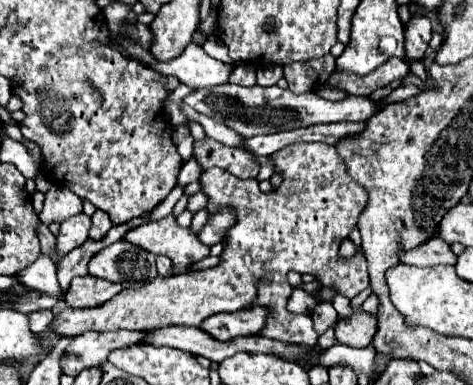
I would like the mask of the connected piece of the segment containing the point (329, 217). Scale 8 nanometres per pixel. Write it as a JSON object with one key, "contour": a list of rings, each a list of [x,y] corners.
{"contour":[[[301,142],[301,144],[289,144],[275,154],[271,154],[273,160],[273,172],[283,176],[283,182],[279,190],[263,194],[259,190],[257,180],[239,180],[233,174],[227,174],[225,170],[207,170],[201,174],[203,192],[209,196],[207,210],[215,208],[235,208],[237,212],[237,224],[227,232],[225,236],[225,250],[221,254],[221,264],[211,270],[197,270],[181,276],[163,278],[157,276],[155,282],[141,286],[139,290],[123,288],[115,298],[111,298],[107,304],[97,308],[83,308],[83,310],[71,310],[63,308],[57,318],[51,322],[53,332],[61,338],[73,338],[83,332],[95,330],[95,332],[115,332],[115,330],[151,330],[151,328],[163,328],[171,324],[183,324],[183,326],[199,326],[205,318],[219,314],[219,312],[235,312],[239,308],[251,306],[255,300],[255,286],[257,278],[263,274],[271,274],[273,270],[279,270],[281,274],[287,272],[299,272],[299,274],[311,274],[315,276],[321,286],[333,288],[345,298],[353,298],[359,292],[363,292],[369,286],[367,261],[363,254],[356,253],[350,259],[339,256],[339,244],[345,240],[351,230],[357,224],[359,214],[367,206],[367,190],[355,182],[345,162],[337,156],[333,146],[327,146],[325,142]]]}

